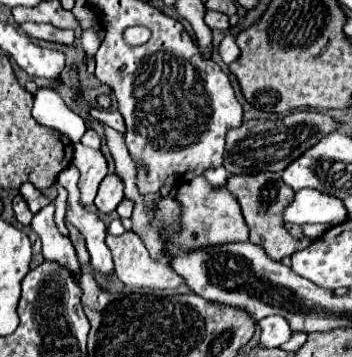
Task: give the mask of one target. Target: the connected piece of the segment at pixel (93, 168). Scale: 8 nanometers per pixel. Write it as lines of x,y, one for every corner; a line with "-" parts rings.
82,143
74,145
74,155
76,159
72,159
72,163
80,169
80,203
90,205
94,201
94,193
98,191
100,181
104,179
104,173
108,173
108,163
102,151
88,149

